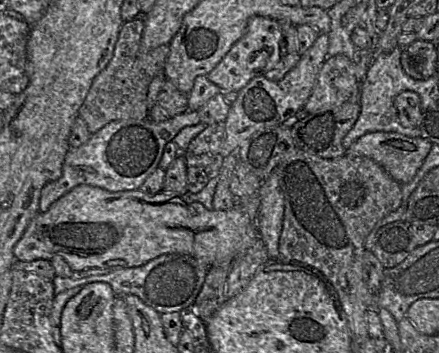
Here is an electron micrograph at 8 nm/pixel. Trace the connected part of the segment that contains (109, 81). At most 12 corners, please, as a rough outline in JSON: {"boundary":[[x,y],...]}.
{"boundary":[[124,22],[112,59],[78,111],[91,134],[148,118],[148,86],[169,44],[143,51],[145,22]]}

